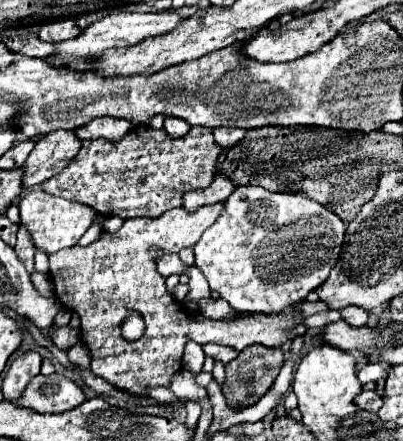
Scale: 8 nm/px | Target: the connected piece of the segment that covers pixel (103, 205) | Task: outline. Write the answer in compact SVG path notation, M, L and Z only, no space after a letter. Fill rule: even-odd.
M138 125L116 143L108 139L82 143L70 165L44 181L40 189L68 201L90 205L106 217L158 217L168 209L180 207L184 191L206 187L214 179L220 151L222 147L206 127L192 127L186 137L172 139L164 129Z

